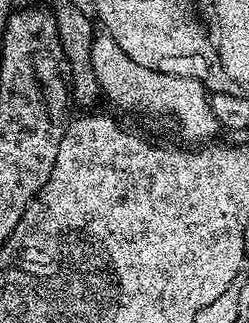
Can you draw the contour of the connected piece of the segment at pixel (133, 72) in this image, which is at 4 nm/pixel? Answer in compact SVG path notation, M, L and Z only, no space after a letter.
M100 32L92 39L88 65L93 76L96 77L96 83L100 86L100 94L108 97L116 106L121 106L124 110L141 110L144 114L172 114L174 121L180 125L180 134L184 138L212 138L216 130L221 129L221 124L211 112L209 106L209 95L204 94L205 83L199 77L187 78L186 76L167 75L166 72L158 72L150 68L144 68L140 64L134 64L118 44L107 32Z

